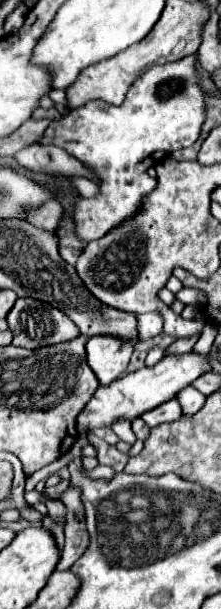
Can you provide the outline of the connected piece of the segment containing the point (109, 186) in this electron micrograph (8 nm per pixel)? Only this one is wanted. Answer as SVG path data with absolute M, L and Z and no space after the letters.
M187 56L171 64L151 66L129 86L127 96L119 106L93 100L61 120L51 122L37 144L63 148L95 174L99 186L99 194L93 198L75 196L75 236L83 242L97 240L125 218L131 218L137 212L141 198L157 186L157 180L147 174L147 168L173 150L191 146L199 136L203 120L203 90L197 80L195 56Z

